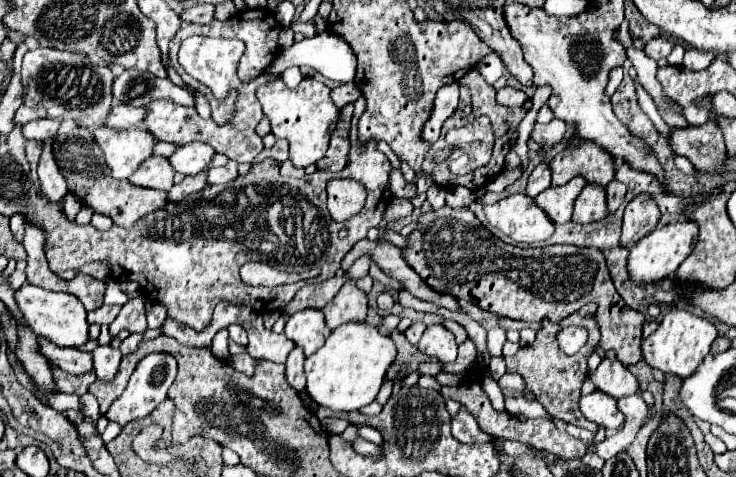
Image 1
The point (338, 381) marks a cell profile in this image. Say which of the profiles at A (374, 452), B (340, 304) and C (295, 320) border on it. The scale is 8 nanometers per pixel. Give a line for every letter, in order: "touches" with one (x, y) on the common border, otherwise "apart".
A: apart
B: touches (346, 322)
C: touches (320, 347)

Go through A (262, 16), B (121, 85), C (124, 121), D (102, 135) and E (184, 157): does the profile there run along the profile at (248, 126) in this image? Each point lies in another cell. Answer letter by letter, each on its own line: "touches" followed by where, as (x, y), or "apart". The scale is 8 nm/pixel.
A: touches (229, 116)
B: touches (170, 100)
C: touches (144, 115)
D: touches (149, 133)
E: touches (200, 142)

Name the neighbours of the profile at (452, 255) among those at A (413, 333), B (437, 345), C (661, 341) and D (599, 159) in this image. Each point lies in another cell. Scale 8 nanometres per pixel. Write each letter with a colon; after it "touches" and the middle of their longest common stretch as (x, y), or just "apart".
A: apart
B: apart
C: touches (640, 348)
D: apart

